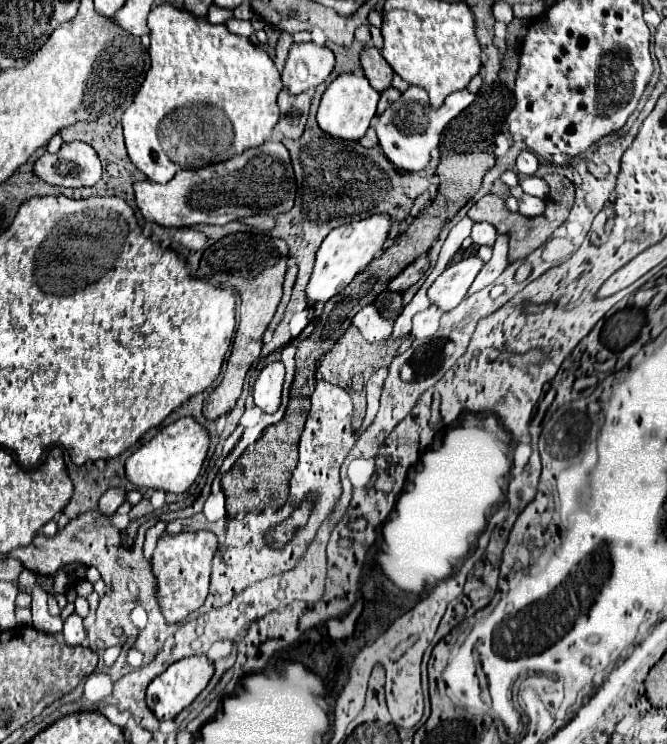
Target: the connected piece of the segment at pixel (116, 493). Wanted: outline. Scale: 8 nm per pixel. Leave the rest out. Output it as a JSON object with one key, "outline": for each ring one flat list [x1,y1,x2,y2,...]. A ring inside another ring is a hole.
{"outline":[[112,487,108,489,102,497,100,497,100,503,98,503,98,509,102,509,102,513,106,513,108,517,116,513,116,509,126,501,126,489,120,489,120,487]]}

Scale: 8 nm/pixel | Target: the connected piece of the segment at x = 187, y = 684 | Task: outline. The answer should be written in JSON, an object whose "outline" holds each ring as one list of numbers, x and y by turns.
{"outline":[[194,655,194,657,184,657,182,661,172,663,162,675,158,675,150,685,148,685,148,705,154,711,154,715,160,721,174,719,182,709,186,709,208,685,208,681,214,675,214,665,208,661,204,655]]}

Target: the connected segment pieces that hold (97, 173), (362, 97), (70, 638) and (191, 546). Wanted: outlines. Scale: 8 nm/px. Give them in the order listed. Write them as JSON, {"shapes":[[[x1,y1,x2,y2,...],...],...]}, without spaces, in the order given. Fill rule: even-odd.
{"shapes":[[[80,141,62,143,58,153,44,153,36,165,34,173,46,183,60,187,92,187,102,177,102,165,96,151]],[[342,73,338,75,324,91,316,121,320,129,332,137,346,139,346,141,358,141,364,137,364,133,370,127,372,117,376,115,376,105,378,105,380,93,370,87,370,83,364,79,364,75,356,73]],[[72,613,66,621,64,621,64,639,68,645,82,645,86,641,86,629,84,629,84,621,78,613]],[[192,531,178,535,164,533,160,537,152,555,152,569,158,579,158,601,162,607,162,615,168,623,186,621,188,615,206,601,210,585,210,563,216,547,216,539,210,531]]]}

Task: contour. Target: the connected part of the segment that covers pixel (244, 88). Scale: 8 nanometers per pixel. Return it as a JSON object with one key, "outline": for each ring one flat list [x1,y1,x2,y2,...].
{"outline":[[162,3,150,11,148,29,152,65,132,105,122,115,122,129,132,163,150,181,168,183,178,169,220,163,270,139,280,119,276,97,282,85,280,73,268,53,252,45,250,39,230,33,226,25,212,25,206,17,194,17,190,11,176,9,170,3]]}

